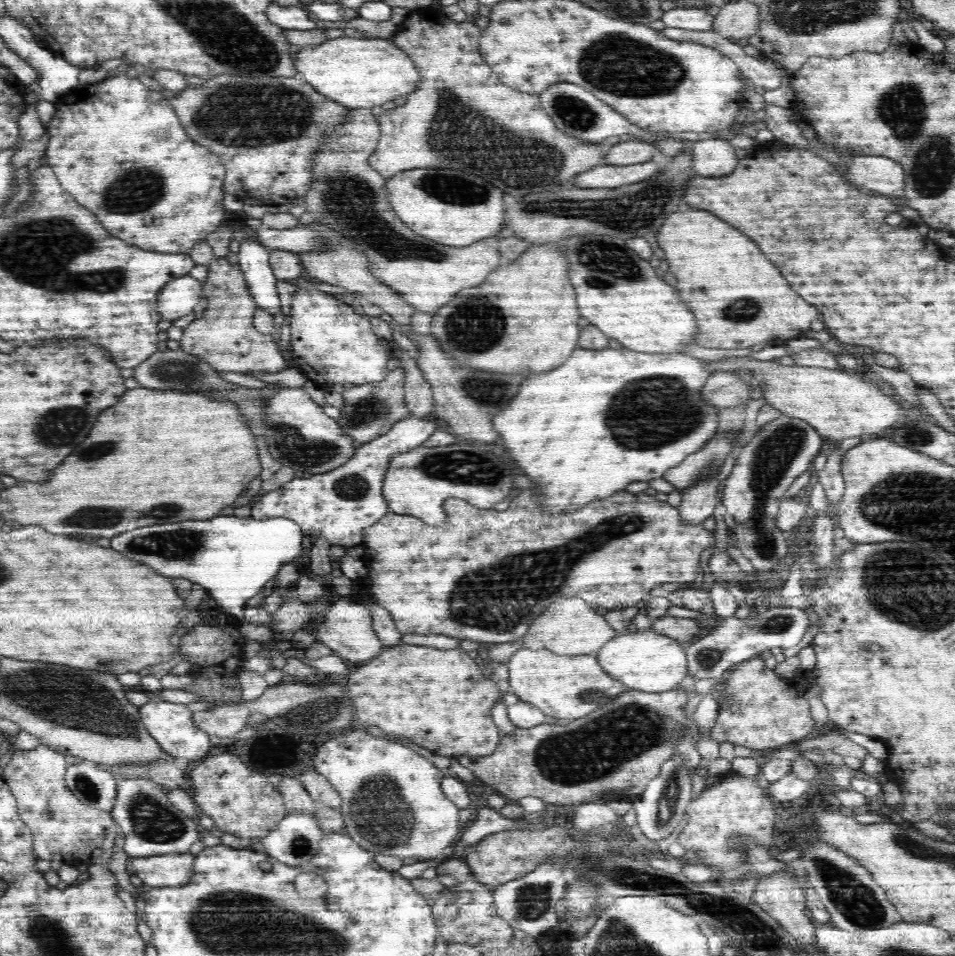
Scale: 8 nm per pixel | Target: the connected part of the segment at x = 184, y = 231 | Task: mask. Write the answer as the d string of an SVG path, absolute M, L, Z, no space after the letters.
M126 73L108 77L93 85L79 85L71 90L67 95L61 97L55 104L56 113L46 126L49 134L49 141L45 150L46 162L55 172L61 187L68 192L80 204L90 212L94 212L98 220L102 220L102 227L108 230L113 236L138 248L149 249L156 252L188 253L190 248L196 243L206 241L208 234L215 232L220 226L225 224L225 208L223 208L223 198L220 196L220 182L224 180L224 165L220 164L220 159L215 154L210 154L208 148L192 142L184 132L182 126L178 124L178 118L174 116L174 110L168 104L166 94L151 91L138 78L131 78Z

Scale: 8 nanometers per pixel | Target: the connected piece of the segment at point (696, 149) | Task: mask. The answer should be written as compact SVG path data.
M718 138L694 141L690 144L692 170L696 175L718 177L730 174L739 159L728 140Z

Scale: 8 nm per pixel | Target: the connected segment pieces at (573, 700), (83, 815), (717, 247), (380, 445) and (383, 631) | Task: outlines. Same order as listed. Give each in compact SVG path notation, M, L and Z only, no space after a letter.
M524 646L512 654L507 667L510 692L520 701L536 706L546 717L556 719L572 721L588 716L628 690L606 675L595 654L560 656L548 649Z
M38 745L35 750L16 751L9 764L3 768L1 778L10 787L11 794L15 796L19 820L26 824L33 837L34 852L42 860L55 860L68 865L86 863L90 866L108 864L114 848L114 839L119 828L110 813L85 805L74 796L73 791L66 784L65 774L68 770L66 758L56 750Z
M693 208L671 213L657 234L656 246L664 250L670 270L678 280L680 298L684 306L688 306L687 310L695 315L695 332L691 336L694 344L706 348L740 347L747 351L760 343L783 346L787 345L787 339L810 330L813 320L822 320L813 304L804 302L799 294L792 292L780 270L760 252L758 244L713 213Z
M408 417L396 422L386 434L367 443L358 445L350 460L341 467L325 474L314 474L310 478L294 478L276 490L262 495L251 508L251 516L256 519L282 517L293 520L309 536L311 542L316 537L324 537L335 551L356 546L362 542L363 528L376 524L380 518L390 512L383 499L382 485L388 461L395 453L403 453L422 446L423 442L438 428L438 422L432 417Z
M357 584L353 586L353 596L357 602L364 604L370 613L375 635L381 640L381 643L387 648L402 644L402 633L395 627L394 619L387 614L382 607L375 606L371 599L362 599L357 596Z

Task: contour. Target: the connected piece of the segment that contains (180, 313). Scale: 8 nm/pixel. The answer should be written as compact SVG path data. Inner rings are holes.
M192 276L176 277L158 292L155 308L163 319L183 323L192 317L202 290L203 283Z

